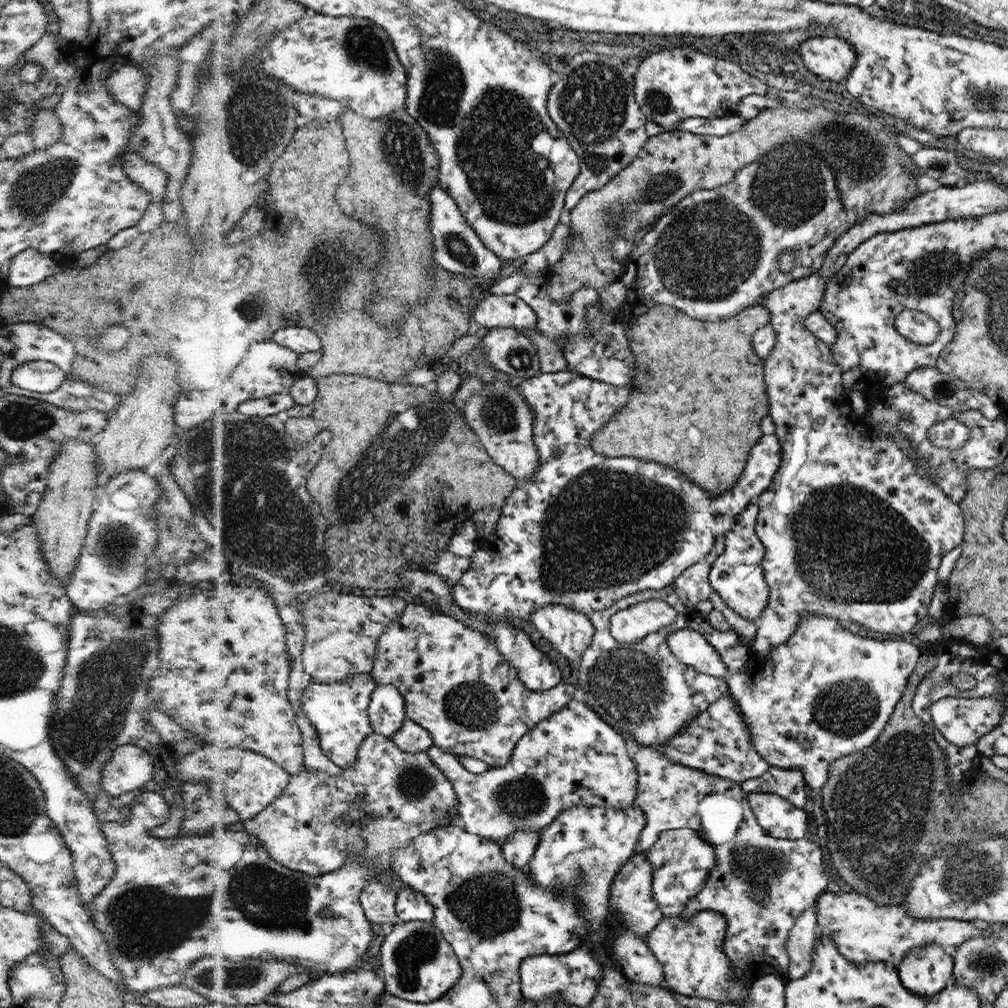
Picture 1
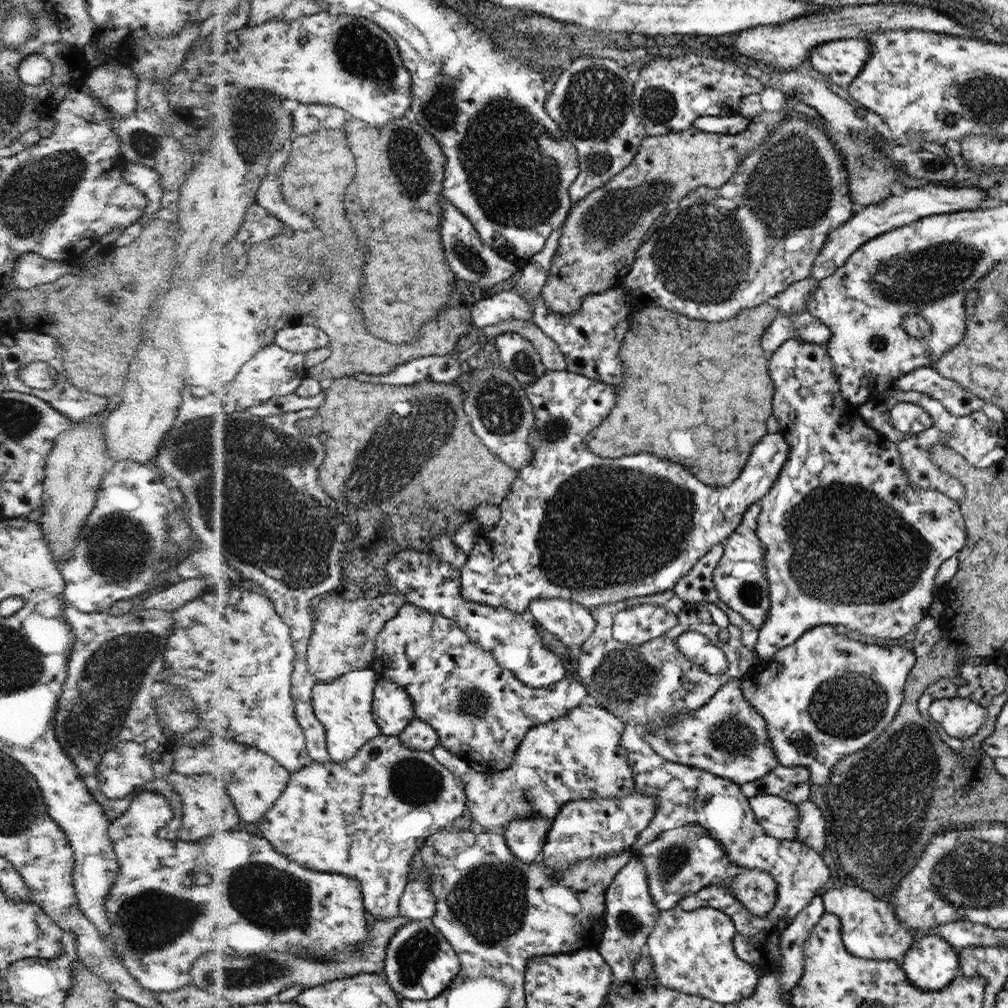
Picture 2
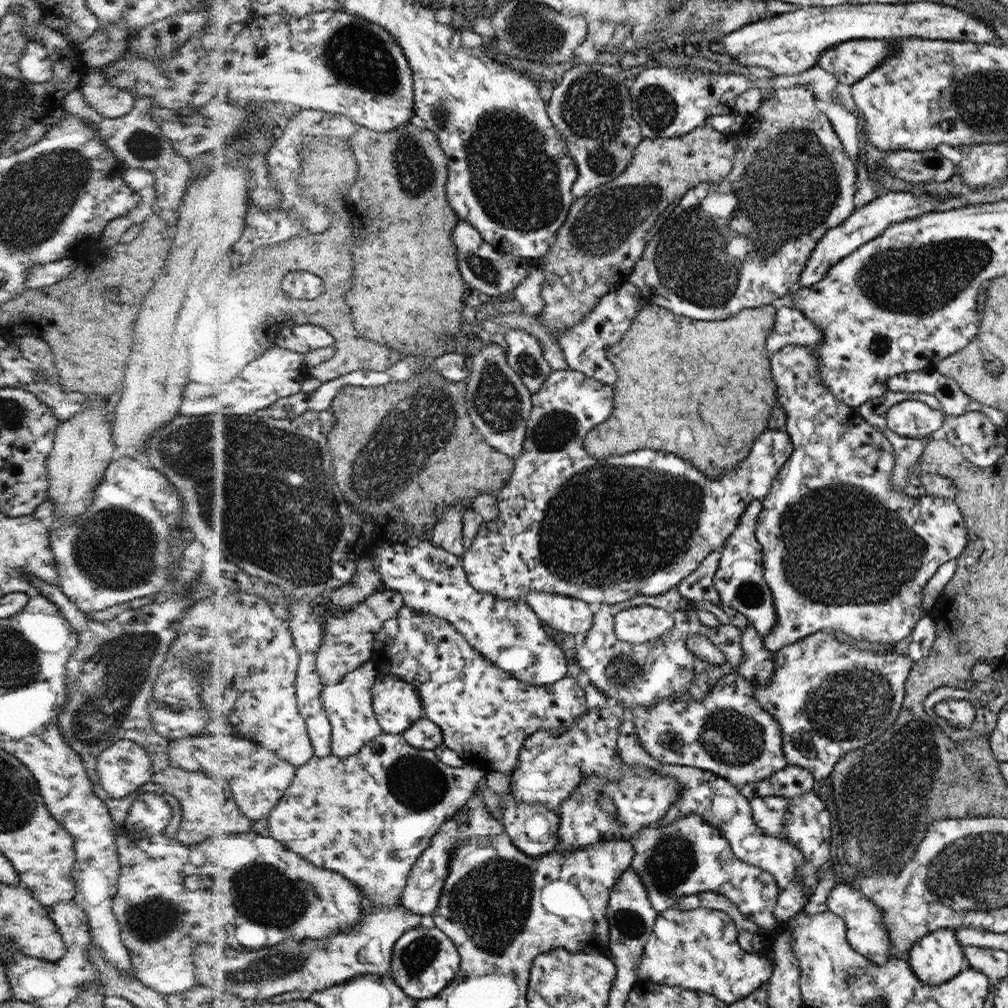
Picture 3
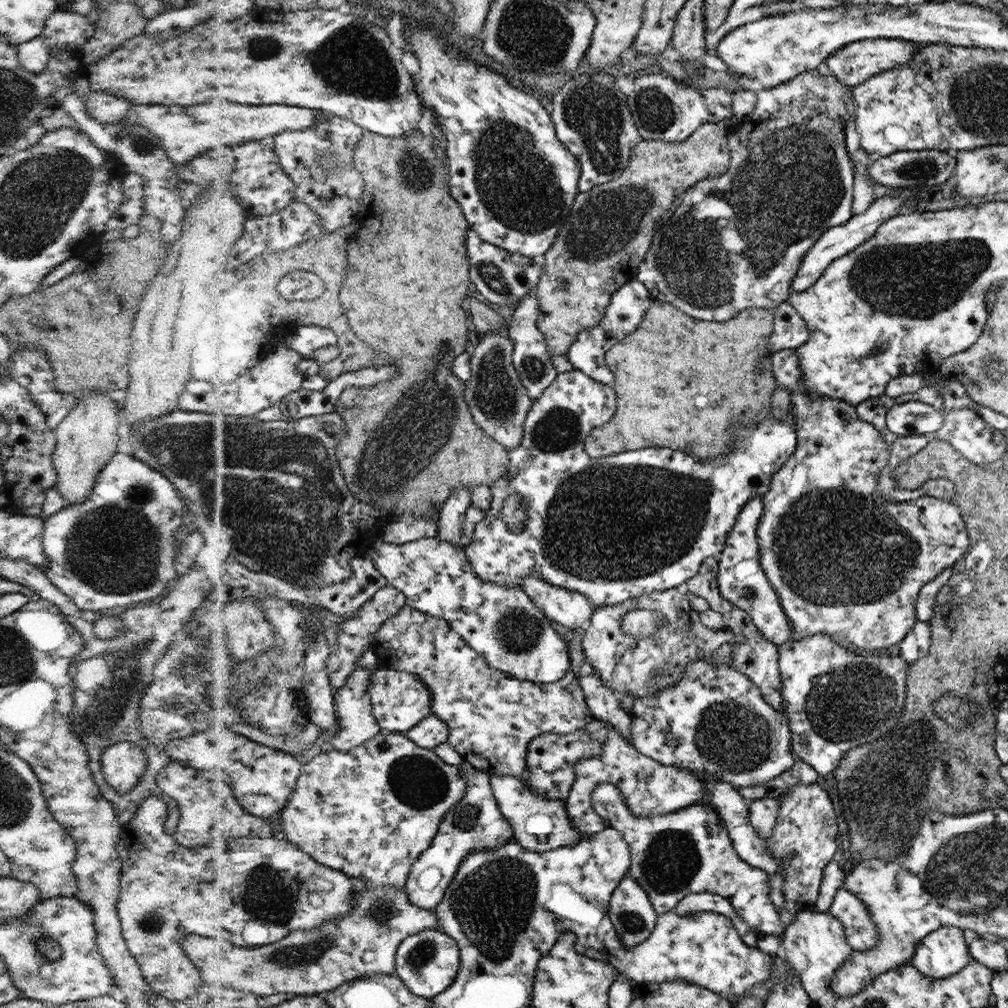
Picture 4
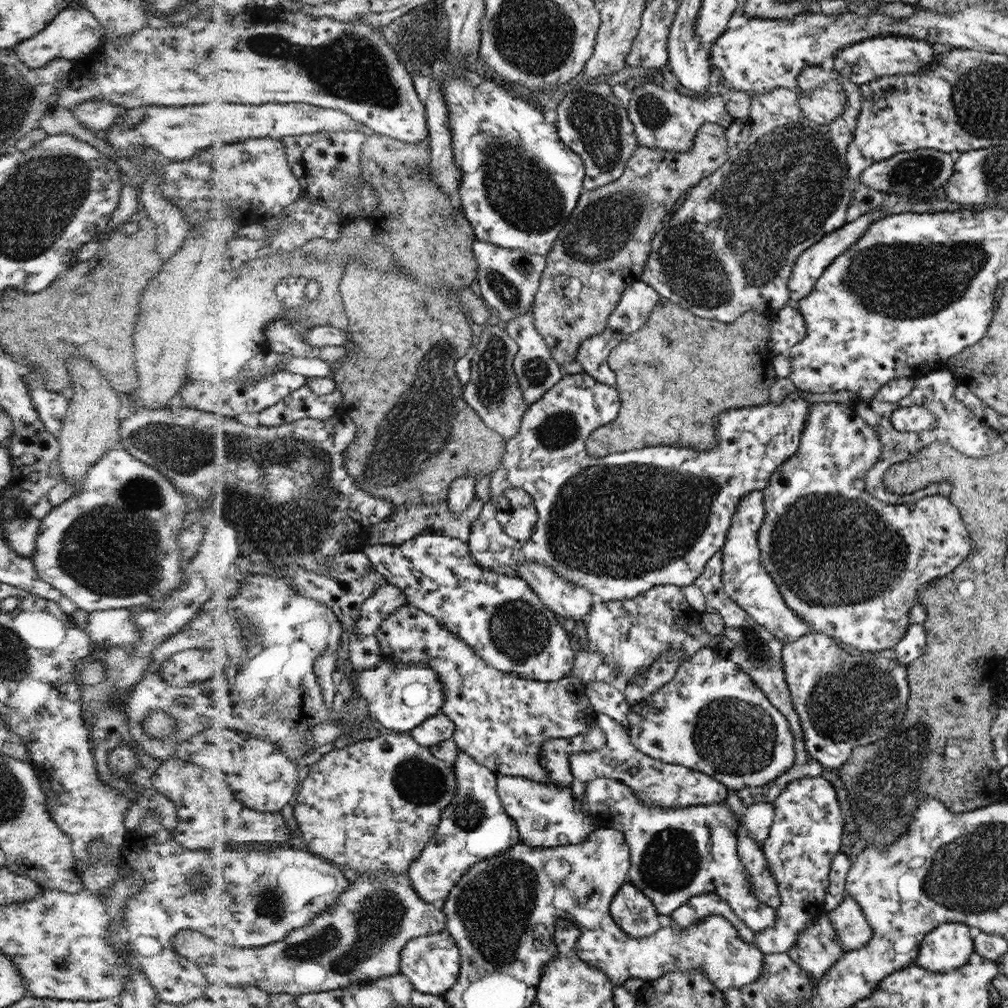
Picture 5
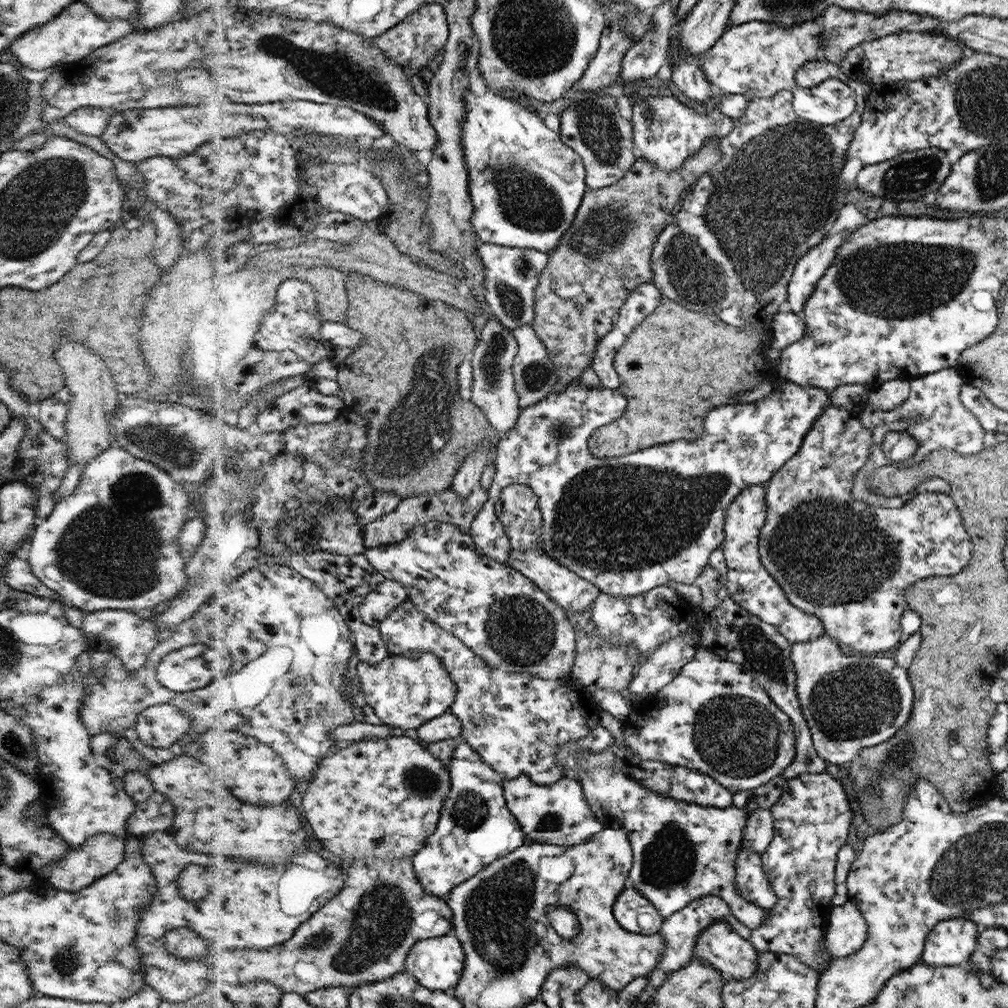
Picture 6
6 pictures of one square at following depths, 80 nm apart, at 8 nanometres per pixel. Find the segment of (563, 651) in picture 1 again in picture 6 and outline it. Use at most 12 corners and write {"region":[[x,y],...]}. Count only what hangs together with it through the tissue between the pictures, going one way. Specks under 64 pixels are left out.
{"region":[[527,486],[501,492],[511,568],[564,610],[600,589],[541,549],[539,502]]}

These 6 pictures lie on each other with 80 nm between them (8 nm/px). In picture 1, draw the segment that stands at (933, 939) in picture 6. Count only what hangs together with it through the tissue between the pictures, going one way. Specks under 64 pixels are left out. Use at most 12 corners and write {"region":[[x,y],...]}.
{"region":[[941,945],[913,948],[896,967],[915,997],[951,982],[953,958]]}

